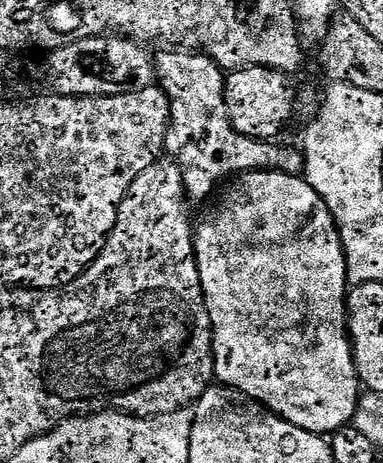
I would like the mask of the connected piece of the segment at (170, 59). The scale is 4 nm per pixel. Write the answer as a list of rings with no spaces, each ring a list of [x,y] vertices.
[[[186,49],[164,51],[167,52],[163,59],[161,55],[161,87],[173,97],[165,151],[183,168],[185,191],[192,200],[205,198],[226,175],[238,177],[245,171],[304,174],[305,155],[300,148],[298,151],[295,147],[278,147],[278,142],[237,133],[227,108],[227,81],[223,68],[202,53]]]

